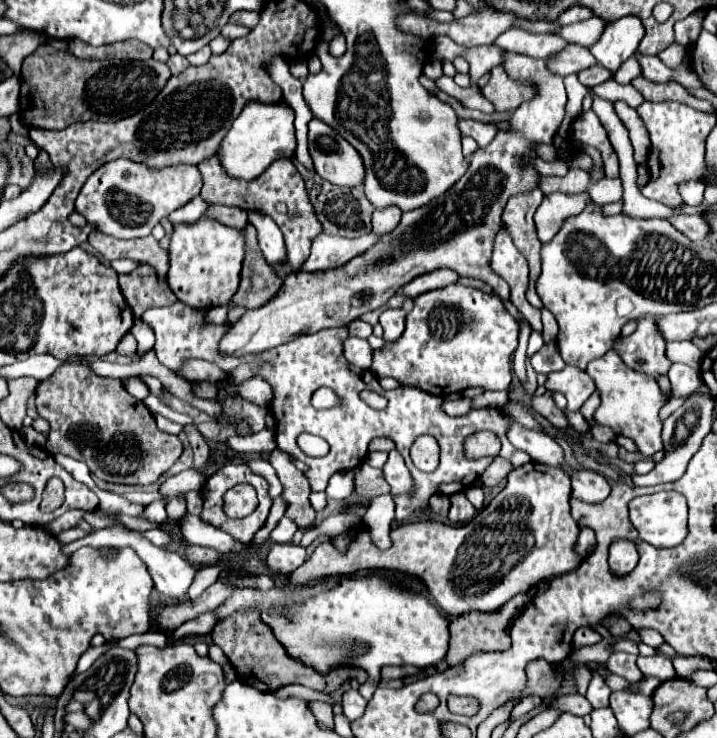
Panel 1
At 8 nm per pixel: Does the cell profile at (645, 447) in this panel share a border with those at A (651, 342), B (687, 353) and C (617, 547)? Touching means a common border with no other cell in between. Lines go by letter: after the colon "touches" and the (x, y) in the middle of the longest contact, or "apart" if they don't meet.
A: touches (632, 368)
B: apart
C: apart

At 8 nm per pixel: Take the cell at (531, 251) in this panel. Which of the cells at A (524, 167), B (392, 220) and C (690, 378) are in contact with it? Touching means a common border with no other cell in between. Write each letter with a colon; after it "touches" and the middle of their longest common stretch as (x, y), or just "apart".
A: touches (509, 199)
B: apart
C: apart

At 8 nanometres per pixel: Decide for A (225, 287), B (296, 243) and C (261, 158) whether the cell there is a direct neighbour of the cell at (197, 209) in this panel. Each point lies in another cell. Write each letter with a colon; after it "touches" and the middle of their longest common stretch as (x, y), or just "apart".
A: touches (188, 222)
B: touches (204, 199)
C: apart

